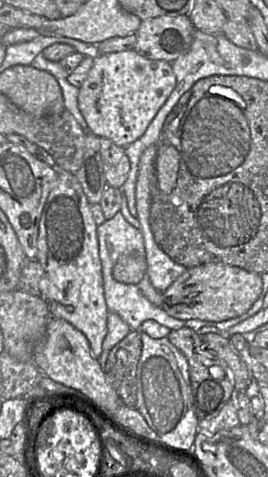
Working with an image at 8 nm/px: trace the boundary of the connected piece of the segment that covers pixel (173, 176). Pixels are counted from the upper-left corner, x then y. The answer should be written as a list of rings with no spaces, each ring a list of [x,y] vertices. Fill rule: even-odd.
[[[158,144],[155,159],[155,174],[159,189],[169,194],[175,188],[179,173],[180,153],[172,145]]]

